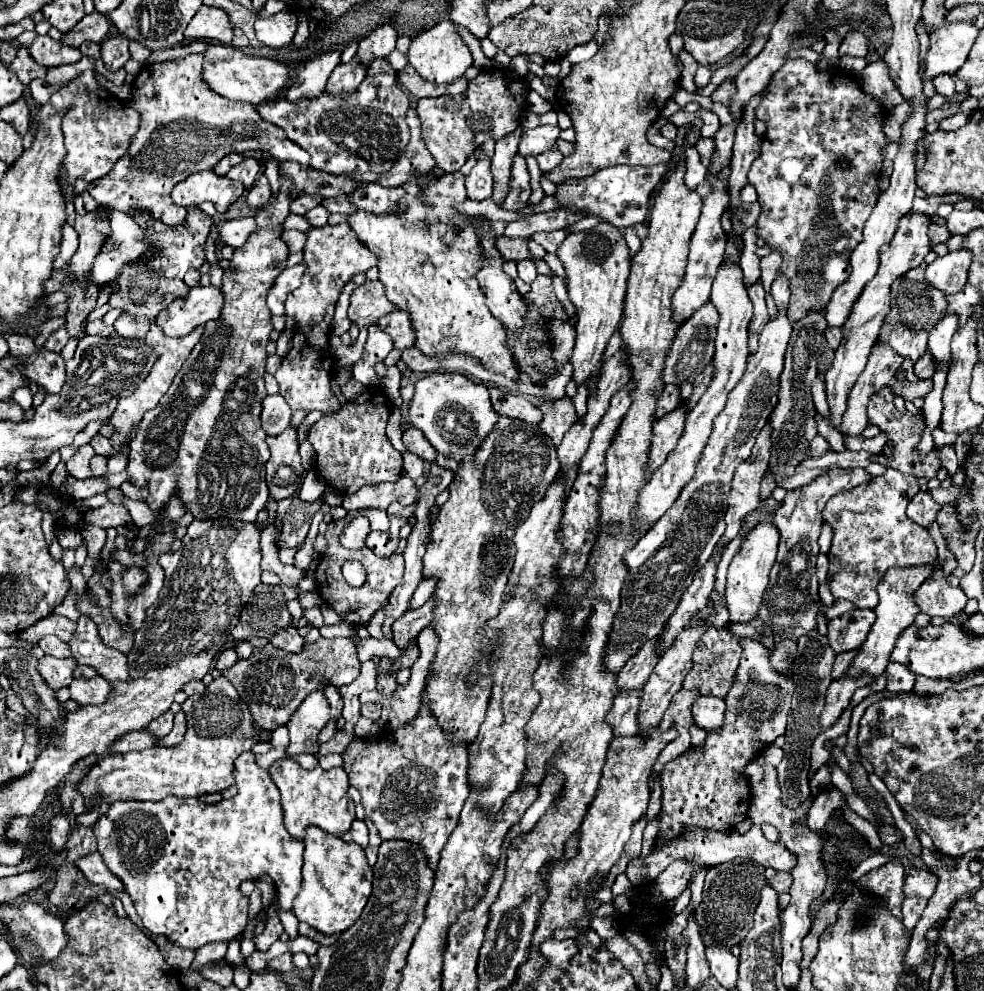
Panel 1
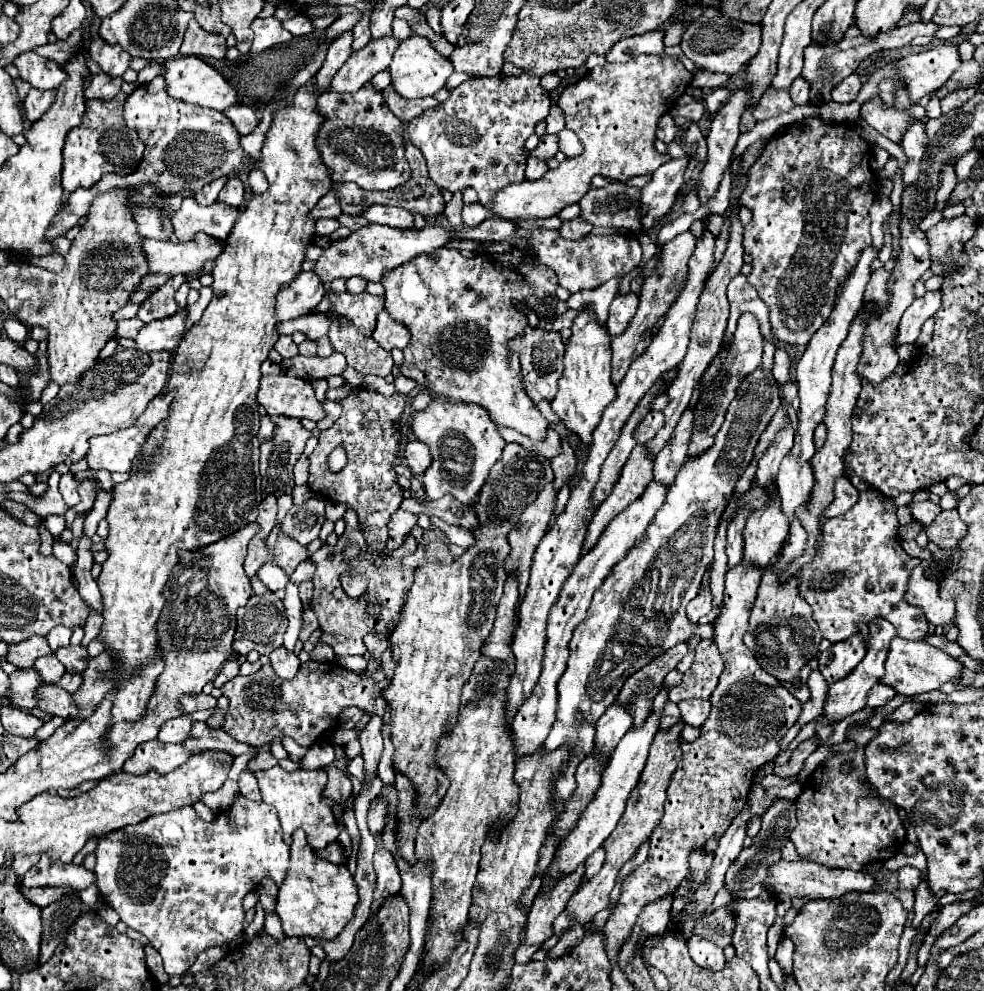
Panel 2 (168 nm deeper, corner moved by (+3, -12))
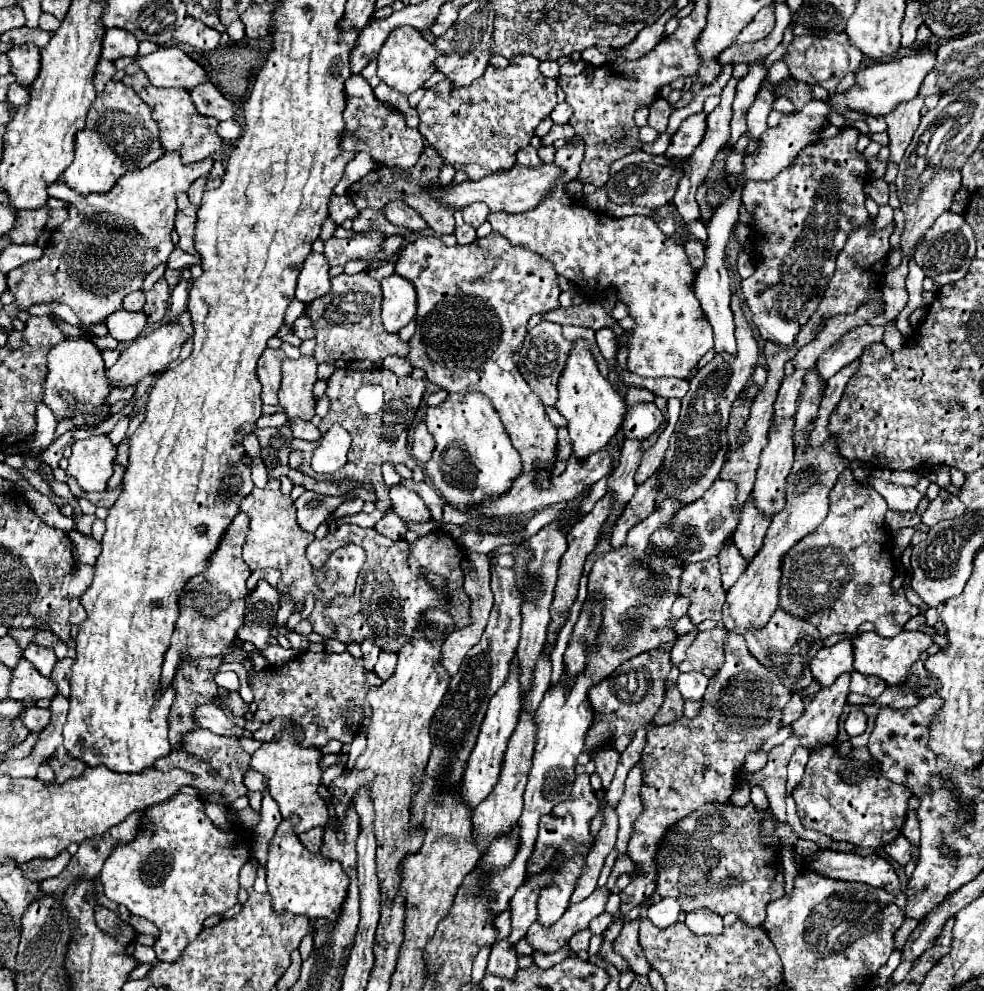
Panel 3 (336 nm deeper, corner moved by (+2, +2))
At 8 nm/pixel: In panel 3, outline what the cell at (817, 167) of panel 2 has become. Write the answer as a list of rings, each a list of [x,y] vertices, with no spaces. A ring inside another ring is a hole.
[[[844,128],[836,138],[818,140],[816,144],[808,144],[792,162],[792,166],[784,168],[778,176],[768,182],[748,180],[742,192],[742,204],[746,212],[754,218],[754,260],[756,272],[742,280],[742,298],[752,310],[752,322],[756,324],[760,336],[764,340],[772,340],[776,344],[794,344],[800,328],[812,318],[820,300],[824,296],[824,288],[834,274],[836,256],[844,248],[850,232],[868,226],[870,214],[864,206],[866,194],[864,186],[870,178],[870,170],[866,166],[864,156],[856,150],[858,128]]]

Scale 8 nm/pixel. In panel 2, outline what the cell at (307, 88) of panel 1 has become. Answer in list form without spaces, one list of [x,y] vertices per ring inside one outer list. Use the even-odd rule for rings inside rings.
[[[347,30],[343,32],[339,38],[335,38],[327,50],[327,58],[323,62],[323,66],[319,68],[319,72],[315,74],[317,86],[323,90],[329,86],[331,78],[337,74],[337,70],[345,64],[345,60],[351,56],[351,44],[353,44],[353,32]]]

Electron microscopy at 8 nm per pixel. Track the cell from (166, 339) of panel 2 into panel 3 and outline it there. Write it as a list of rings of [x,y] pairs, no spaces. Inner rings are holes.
[[[114,312],[108,316],[106,326],[110,330],[110,336],[118,342],[134,342],[136,338],[150,332],[150,322],[144,312]]]

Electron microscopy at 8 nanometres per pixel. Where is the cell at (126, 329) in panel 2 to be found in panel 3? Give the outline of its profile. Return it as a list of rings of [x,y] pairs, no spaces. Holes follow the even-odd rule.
[[[134,292],[134,294],[128,294],[124,298],[124,310],[138,312],[138,310],[142,310],[142,306],[144,306],[144,294],[142,292]]]

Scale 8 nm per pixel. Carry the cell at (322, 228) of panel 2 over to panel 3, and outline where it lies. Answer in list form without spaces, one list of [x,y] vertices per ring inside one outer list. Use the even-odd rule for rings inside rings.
[[[332,196],[330,198],[330,206],[328,206],[328,218],[334,224],[342,224],[346,218],[356,218],[358,210],[352,204],[352,200],[348,200],[348,196]]]

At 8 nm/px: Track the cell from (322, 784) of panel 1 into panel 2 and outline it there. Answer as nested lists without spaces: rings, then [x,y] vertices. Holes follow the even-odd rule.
[[[275,766],[271,770],[263,770],[257,772],[257,782],[259,782],[259,790],[263,796],[265,804],[275,806],[281,828],[283,828],[283,840],[287,844],[291,844],[291,834],[297,828],[303,828],[307,834],[307,842],[313,850],[321,850],[323,846],[331,844],[337,840],[341,826],[337,824],[333,810],[331,810],[331,798],[327,798],[323,794],[325,786],[327,786],[327,772],[325,770],[293,770],[287,772],[281,766]]]

